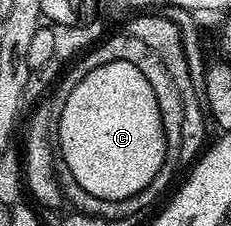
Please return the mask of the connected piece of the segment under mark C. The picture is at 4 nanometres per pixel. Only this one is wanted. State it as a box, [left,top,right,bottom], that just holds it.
[56,63,165,201]

